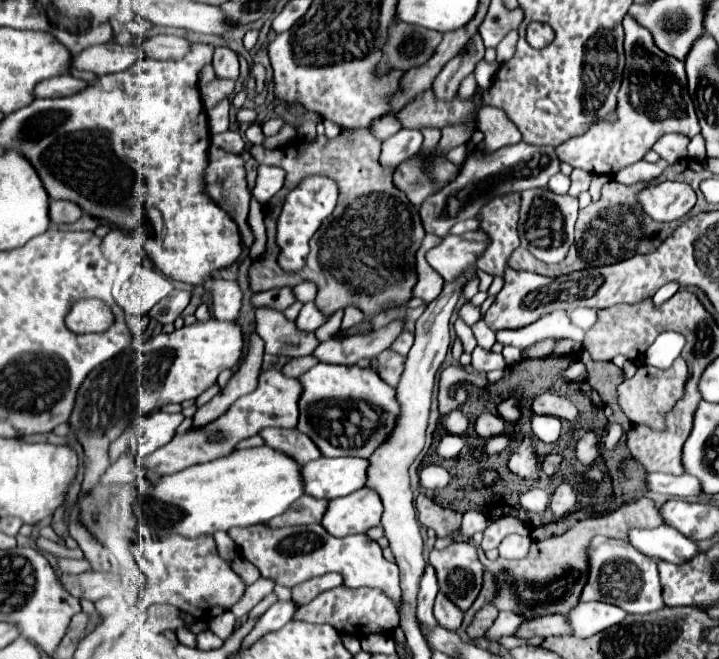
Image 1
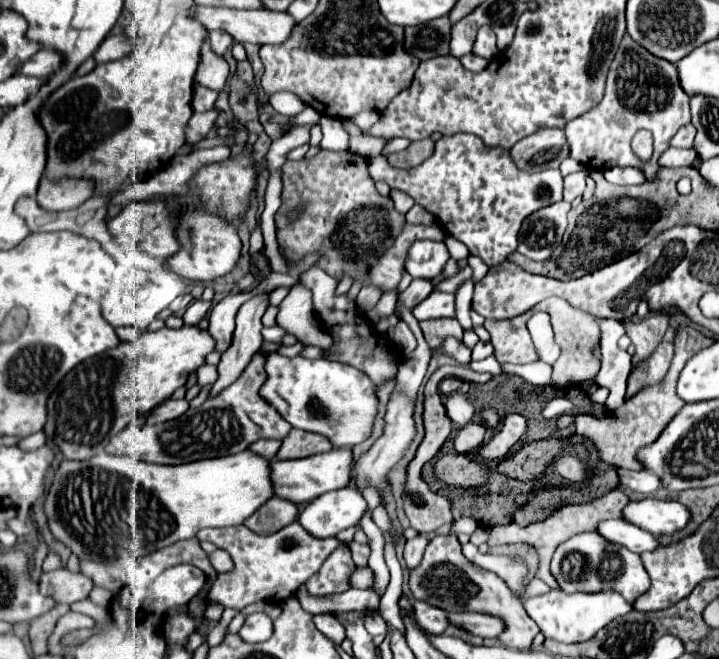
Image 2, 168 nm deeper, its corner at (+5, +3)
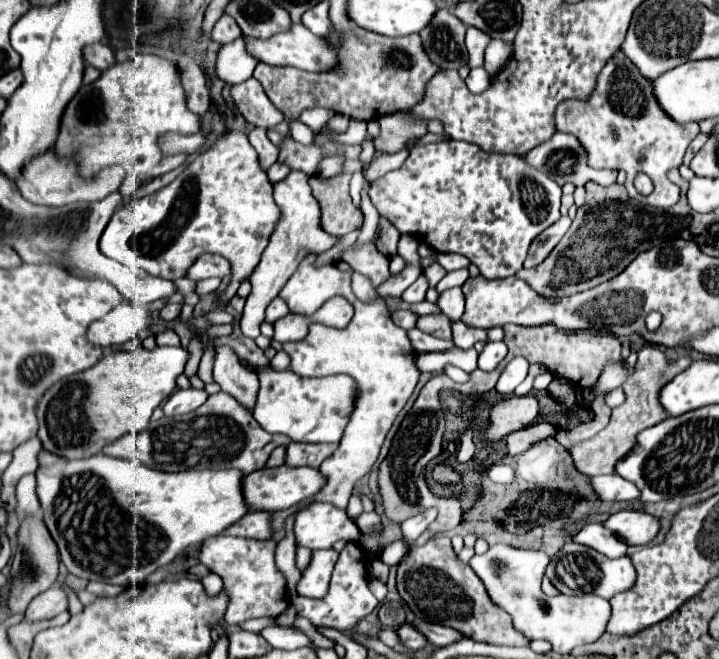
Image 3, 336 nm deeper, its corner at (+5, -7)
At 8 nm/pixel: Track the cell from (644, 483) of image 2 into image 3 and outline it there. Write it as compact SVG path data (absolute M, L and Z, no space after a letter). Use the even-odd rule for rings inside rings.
M599 475L591 479L591 485L601 501L635 501L639 491L633 483L627 483L619 475Z

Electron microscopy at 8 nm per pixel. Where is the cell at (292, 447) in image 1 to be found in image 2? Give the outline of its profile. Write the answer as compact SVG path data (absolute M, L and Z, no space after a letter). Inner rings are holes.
M291 429L287 437L281 439L281 447L275 455L275 459L301 459L317 453L325 453L331 449L331 443L327 437L319 437L317 433L307 433L301 429Z

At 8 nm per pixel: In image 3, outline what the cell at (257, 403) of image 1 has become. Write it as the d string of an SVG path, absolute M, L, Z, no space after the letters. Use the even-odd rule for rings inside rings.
M219 391L211 395L197 411L177 417L163 417L151 421L145 431L129 433L103 447L105 455L139 461L159 471L187 471L187 469L239 469L243 475L263 469L271 451L291 441L283 435L271 435L255 423L253 415L239 407L231 395Z

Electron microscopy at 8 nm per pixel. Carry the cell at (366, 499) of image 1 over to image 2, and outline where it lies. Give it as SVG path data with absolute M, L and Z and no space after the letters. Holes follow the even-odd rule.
M347 487L307 503L299 515L299 523L315 537L335 537L339 531L357 525L365 511L367 501L359 489Z

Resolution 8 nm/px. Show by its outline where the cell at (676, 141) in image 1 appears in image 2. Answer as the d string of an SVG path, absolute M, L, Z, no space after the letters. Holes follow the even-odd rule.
M685 125L673 135L669 145L671 147L685 147L685 149L689 149L689 147L693 147L693 139L695 139L695 127L693 125Z

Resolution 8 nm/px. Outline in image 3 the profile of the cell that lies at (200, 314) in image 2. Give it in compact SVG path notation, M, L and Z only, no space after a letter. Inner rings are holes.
M225 129L217 137L217 141L209 149L199 153L193 161L189 161L185 171L177 175L169 185L165 185L153 195L135 199L129 205L117 209L101 235L99 249L103 255L131 269L143 269L149 275L163 279L185 277L187 269L195 263L199 255L205 253L223 255L231 263L230 283L221 296L221 303L224 303L236 295L241 279L249 277L257 263L261 261L261 253L265 251L279 217L281 211L273 199L273 185L269 183L267 173L259 167L257 153L251 147L247 135L243 131Z

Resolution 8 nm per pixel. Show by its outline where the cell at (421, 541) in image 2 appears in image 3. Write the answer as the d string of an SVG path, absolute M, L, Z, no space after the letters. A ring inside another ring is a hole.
M427 509L427 511L423 511L421 515L409 517L407 521L401 523L403 535L405 535L407 539L417 539L417 537L427 529L427 525L435 521L435 517L437 517L437 509Z

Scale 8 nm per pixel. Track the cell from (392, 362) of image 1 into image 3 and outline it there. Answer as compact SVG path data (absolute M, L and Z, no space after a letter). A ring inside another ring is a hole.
M353 273L353 291L363 301L369 301L369 299L377 297L375 287L371 285L371 281L365 275L359 275L359 273Z

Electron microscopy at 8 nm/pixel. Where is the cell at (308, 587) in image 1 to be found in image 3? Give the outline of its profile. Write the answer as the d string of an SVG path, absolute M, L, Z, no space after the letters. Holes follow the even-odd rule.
M347 541L345 549L339 553L339 561L333 569L331 575L331 585L329 593L321 599L305 599L305 597L295 597L293 607L297 613L307 617L313 625L325 625L333 627L337 631L351 631L357 621L361 621L365 615L369 615L379 601L373 597L367 585L367 563L365 563L365 553L357 541Z

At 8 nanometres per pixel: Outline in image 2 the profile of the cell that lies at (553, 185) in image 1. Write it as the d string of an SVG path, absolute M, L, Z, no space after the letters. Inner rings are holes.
M467 133L441 137L435 143L433 155L413 169L395 169L387 163L385 157L373 157L369 159L369 173L375 181L387 181L389 187L401 189L409 193L415 203L431 211L439 225L467 245L471 255L481 257L489 267L499 265L517 249L517 233L521 227L523 217L529 215L529 211L541 209L543 205L551 205L555 201L563 199L563 177L559 169L547 169L543 173L523 173L515 169L515 163L511 161L511 155L503 147L489 147L479 141L479 137L471 137Z

